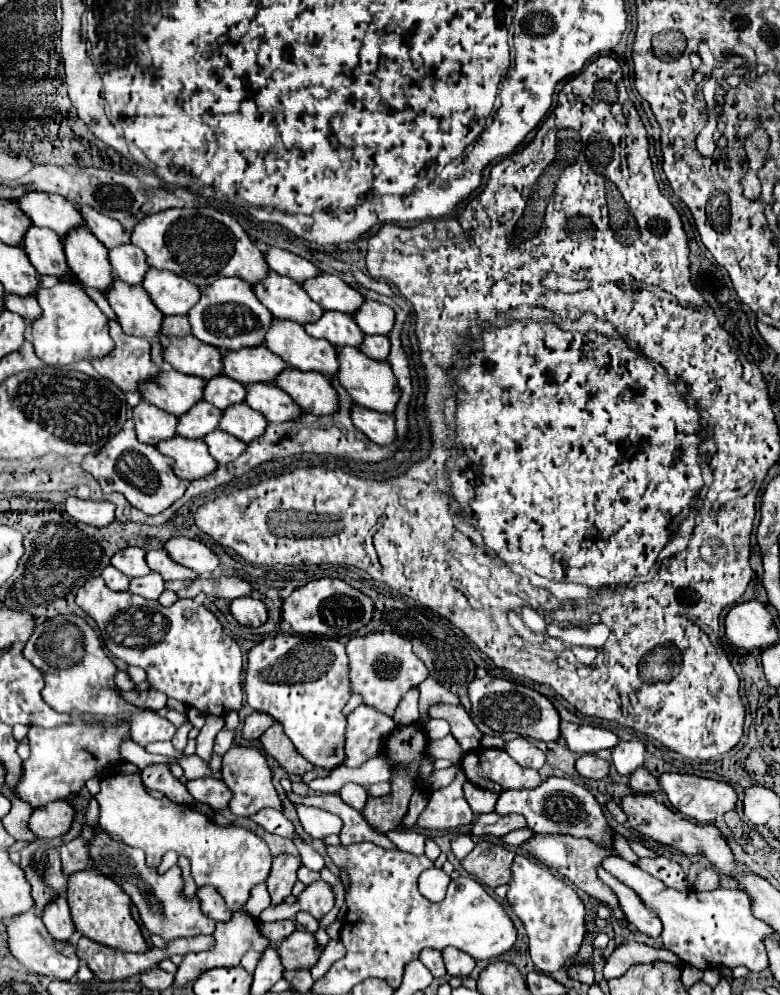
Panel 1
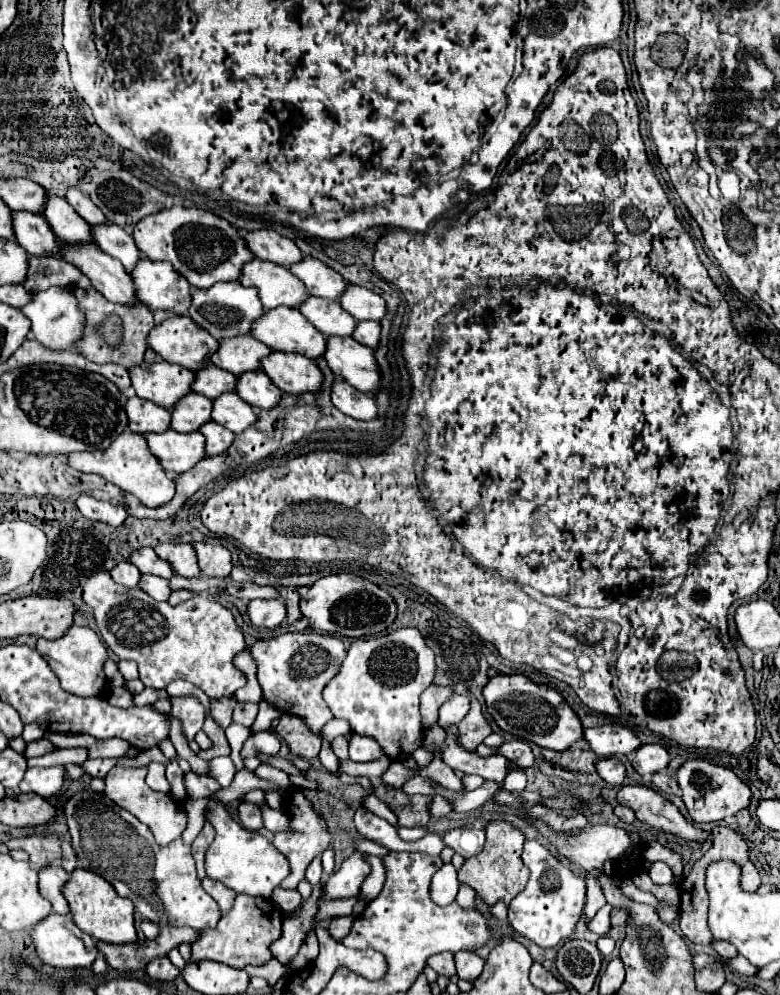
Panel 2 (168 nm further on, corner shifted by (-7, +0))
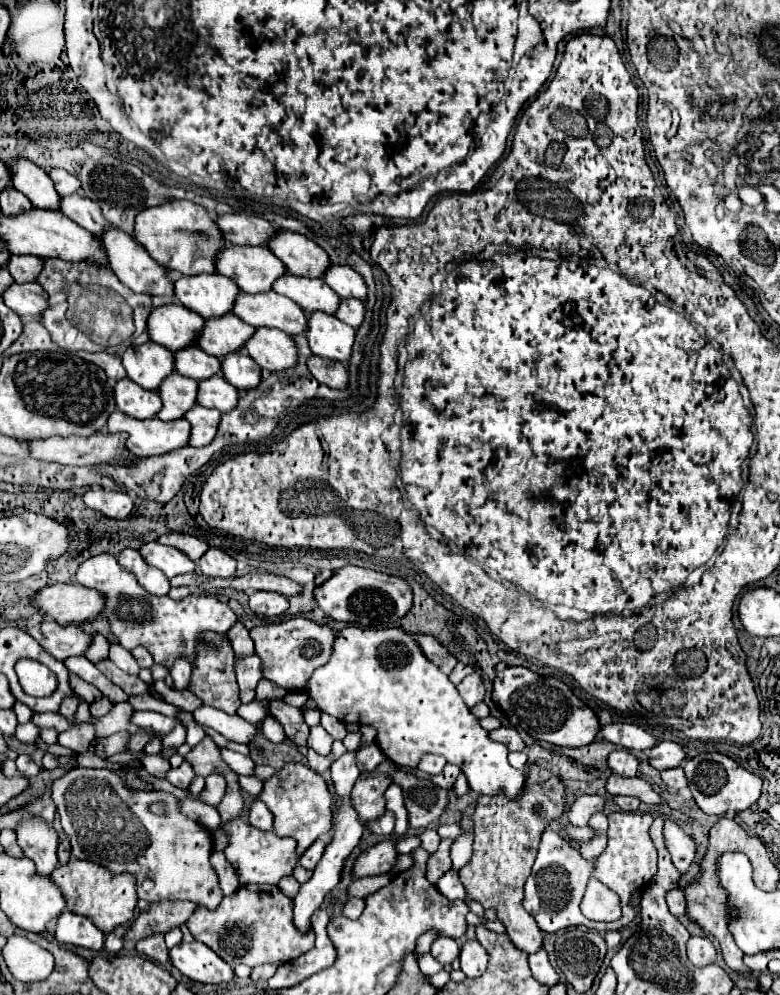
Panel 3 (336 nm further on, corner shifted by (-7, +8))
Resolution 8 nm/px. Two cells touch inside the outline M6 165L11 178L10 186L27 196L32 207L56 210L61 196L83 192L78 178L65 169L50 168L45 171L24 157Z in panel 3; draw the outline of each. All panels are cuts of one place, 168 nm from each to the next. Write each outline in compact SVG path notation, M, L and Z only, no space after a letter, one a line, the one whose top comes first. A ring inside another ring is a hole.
M24 157L7 162L6 165L11 178L10 186L27 196L32 207L58 209L61 195L55 191L48 171Z
M50 168L48 169L48 177L51 177L53 185L55 185L55 191L61 196L82 194L83 192L78 178L65 169Z

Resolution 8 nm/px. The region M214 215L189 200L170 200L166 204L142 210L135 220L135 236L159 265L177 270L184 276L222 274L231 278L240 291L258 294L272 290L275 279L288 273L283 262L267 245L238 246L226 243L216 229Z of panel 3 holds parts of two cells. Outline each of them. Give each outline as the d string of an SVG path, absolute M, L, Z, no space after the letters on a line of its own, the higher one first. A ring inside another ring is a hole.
M170 200L166 204L142 210L135 220L135 236L159 265L177 270L184 276L214 274L215 253L226 244L216 229L214 215L189 200Z
M226 243L215 253L216 273L231 278L240 291L258 294L272 290L275 279L288 273L267 245L238 246Z

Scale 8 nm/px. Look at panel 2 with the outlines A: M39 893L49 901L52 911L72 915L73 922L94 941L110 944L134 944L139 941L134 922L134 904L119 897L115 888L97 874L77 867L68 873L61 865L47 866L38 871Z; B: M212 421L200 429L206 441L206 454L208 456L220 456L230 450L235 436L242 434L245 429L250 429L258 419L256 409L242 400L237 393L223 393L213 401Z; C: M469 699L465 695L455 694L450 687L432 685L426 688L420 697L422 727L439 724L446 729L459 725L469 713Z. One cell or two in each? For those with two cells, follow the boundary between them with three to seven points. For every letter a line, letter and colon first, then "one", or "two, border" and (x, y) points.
A: two, border (70, 873), (62, 887), (62, 893), (68, 904), (70, 914)
B: two, border (212, 421), (214, 420), (224, 425), (235, 435)
C: two, border (454, 693), (438, 709), (438, 723)

